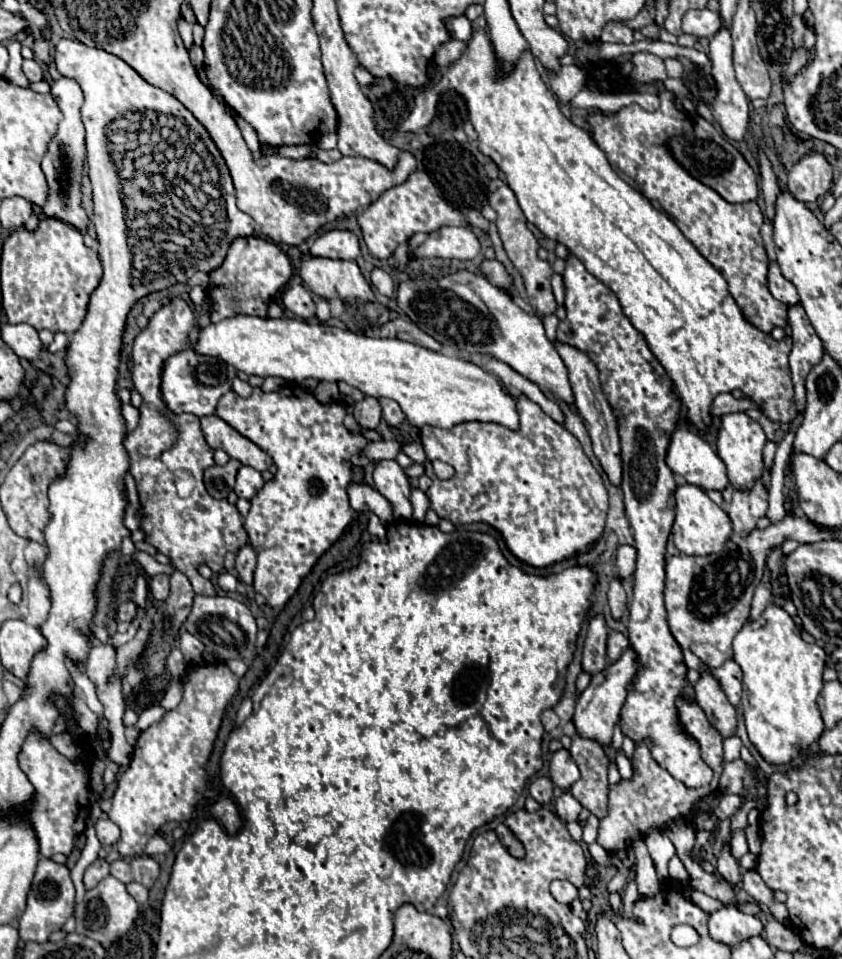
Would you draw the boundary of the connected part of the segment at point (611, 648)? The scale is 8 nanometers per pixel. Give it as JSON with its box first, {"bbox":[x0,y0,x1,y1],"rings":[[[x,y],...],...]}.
{"bbox":[608,632,630,660],"rings":[[[610,632],[610,636],[608,636],[608,658],[616,660],[626,650],[628,644],[630,642],[628,642],[626,634],[622,634],[622,632]]]}

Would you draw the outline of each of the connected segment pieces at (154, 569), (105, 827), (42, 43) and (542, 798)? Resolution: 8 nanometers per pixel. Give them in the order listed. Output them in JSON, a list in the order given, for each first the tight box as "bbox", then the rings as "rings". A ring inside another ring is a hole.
[{"bbox":[132,550,172,576],"rings":[[[136,550],[136,552],[132,554],[132,558],[142,566],[142,570],[144,570],[148,576],[156,576],[156,574],[160,574],[160,572],[164,572],[164,574],[170,574],[170,572],[172,572],[170,566],[158,564],[156,558],[150,556],[150,554],[144,552],[144,550]]]},{"bbox":[96,820,120,846],"rings":[[[98,820],[96,822],[96,834],[98,834],[98,840],[102,842],[102,846],[114,846],[120,838],[120,830],[114,822],[110,820]]]},{"bbox":[34,38,52,68],"rings":[[[40,38],[34,40],[34,56],[36,56],[40,62],[44,62],[46,68],[52,64],[52,58],[50,58],[50,46],[48,46],[46,40],[40,40]]]},{"bbox":[530,778,554,806],"rings":[[[536,778],[532,784],[530,784],[530,796],[538,802],[538,804],[542,804],[542,806],[546,806],[550,800],[552,800],[552,792],[554,792],[554,784],[552,784],[552,780],[550,778]]]}]

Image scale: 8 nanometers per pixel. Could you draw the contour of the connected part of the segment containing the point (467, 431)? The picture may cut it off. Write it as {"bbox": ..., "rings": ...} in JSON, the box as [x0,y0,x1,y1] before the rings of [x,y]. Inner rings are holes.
{"bbox":[420,396,608,568],"rings":[[[526,396],[516,398],[520,412],[520,430],[512,432],[498,424],[464,422],[450,430],[424,426],[420,430],[426,450],[426,474],[432,478],[432,486],[426,490],[432,510],[450,520],[454,526],[484,522],[496,528],[506,542],[506,548],[524,564],[534,568],[548,568],[556,562],[574,558],[594,548],[594,542],[602,538],[608,494],[602,476],[596,472],[580,442],[560,424],[556,424],[542,408],[530,402]],[[432,460],[442,460],[454,468],[454,476],[440,480],[432,468]]]}

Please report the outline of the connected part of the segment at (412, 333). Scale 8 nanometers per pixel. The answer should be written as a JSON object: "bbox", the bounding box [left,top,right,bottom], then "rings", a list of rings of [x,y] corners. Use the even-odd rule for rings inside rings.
{"bbox":[380,318,442,352],"rings":[[[398,318],[398,320],[392,320],[392,322],[384,324],[380,328],[380,336],[382,338],[398,338],[398,340],[414,342],[414,344],[420,344],[420,346],[424,346],[428,350],[436,350],[436,352],[442,350],[442,344],[438,340],[434,340],[432,336],[422,332],[416,324],[412,324],[410,320],[404,320],[404,318]]]}

